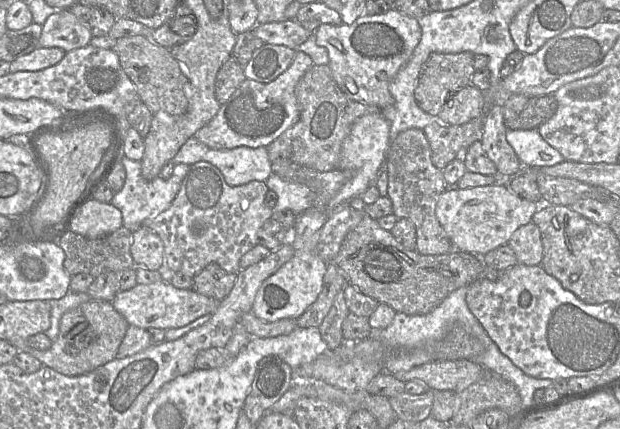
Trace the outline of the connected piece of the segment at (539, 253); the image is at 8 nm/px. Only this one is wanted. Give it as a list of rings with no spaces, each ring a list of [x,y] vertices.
[[[530,222],[520,226],[511,236],[509,246],[515,252],[518,263],[535,266],[543,260],[543,244],[539,227]]]

